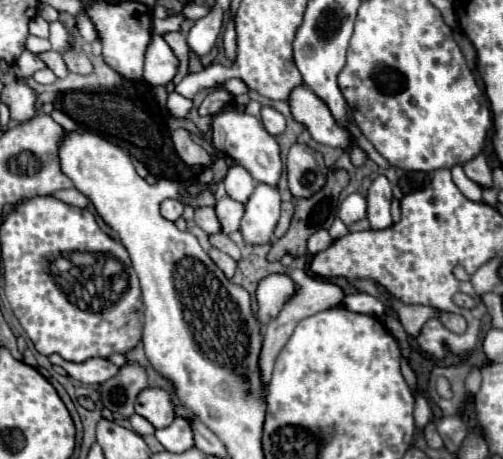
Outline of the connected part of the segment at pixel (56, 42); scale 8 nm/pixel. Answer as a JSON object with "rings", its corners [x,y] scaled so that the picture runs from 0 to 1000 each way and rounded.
{"rings":[[[105,48],[101,52],[97,92],[101,92],[101,109],[109,109],[109,113],[129,113],[133,100],[141,96],[141,78],[133,74],[133,65],[125,61],[121,48]]]}

